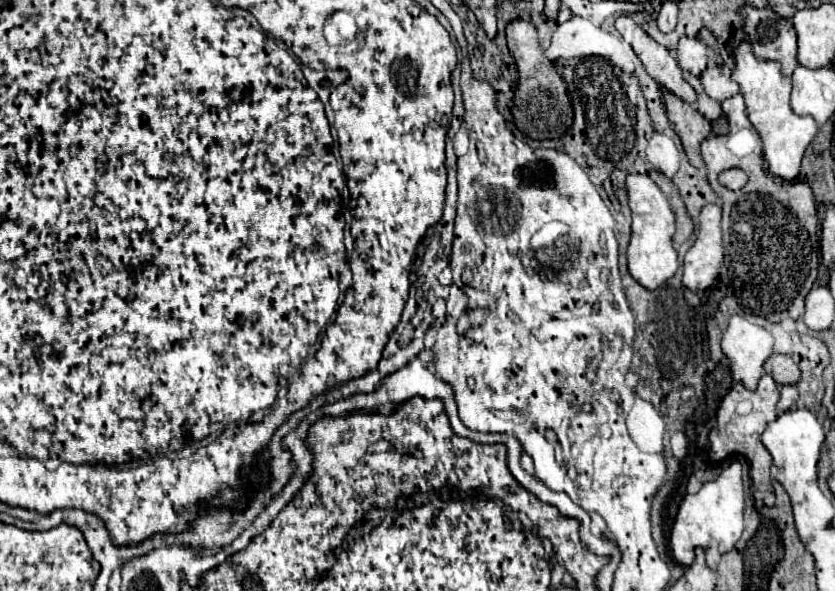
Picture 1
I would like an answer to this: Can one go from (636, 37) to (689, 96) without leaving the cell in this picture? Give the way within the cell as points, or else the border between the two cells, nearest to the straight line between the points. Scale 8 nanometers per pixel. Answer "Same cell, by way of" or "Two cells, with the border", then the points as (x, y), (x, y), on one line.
Same cell, by way of (657, 70)

